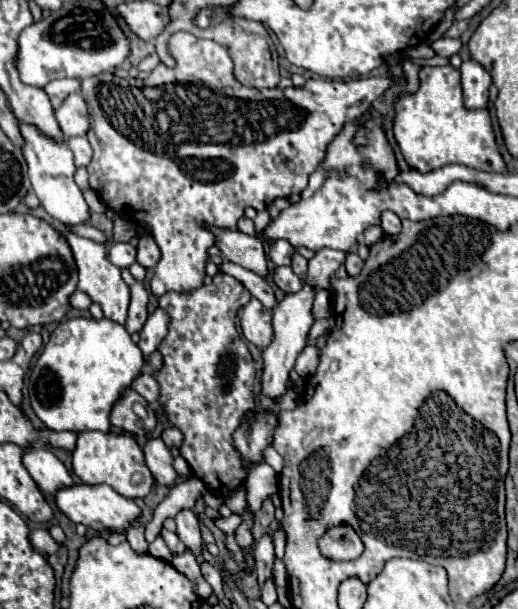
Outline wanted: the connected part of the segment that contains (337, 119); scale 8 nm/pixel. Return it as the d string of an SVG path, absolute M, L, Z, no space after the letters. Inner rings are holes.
M177 32L171 36L169 40L169 50L171 54L177 58L177 66L175 68L167 68L165 64L159 64L149 78L145 80L135 80L135 78L117 78L113 74L99 74L93 78L85 78L81 80L81 96L85 100L85 104L89 106L89 122L90 128L87 133L89 143L93 149L93 157L87 170L89 170L89 184L91 188L99 194L99 198L105 202L105 206L113 212L117 212L123 220L135 222L139 226L147 224L149 234L153 236L153 240L157 242L159 250L161 250L161 260L155 266L155 274L151 278L151 292L155 296L163 296L169 290L175 292L189 292L195 290L203 284L205 278L205 264L209 260L209 248L215 244L215 234L211 228L223 228L223 230L235 230L237 228L237 220L243 216L247 206L253 206L255 210L265 210L275 198L289 198L291 194L301 194L303 188L307 186L307 176L319 166L319 162L325 156L325 148L327 144L339 134L339 130L343 128L345 122L359 118L371 104L375 98L379 98L389 86L393 86L395 82L405 82L405 74L401 74L399 78L387 78L387 76L375 76L375 78L359 78L359 80L351 80L351 82L335 82L335 80L309 79L304 87L289 87L285 90L275 88L275 90L257 90L257 88L247 88L241 86L233 74L233 62L227 54L227 50L219 44L215 44L213 40L203 40L203 38L195 38L193 34L187 32Z

